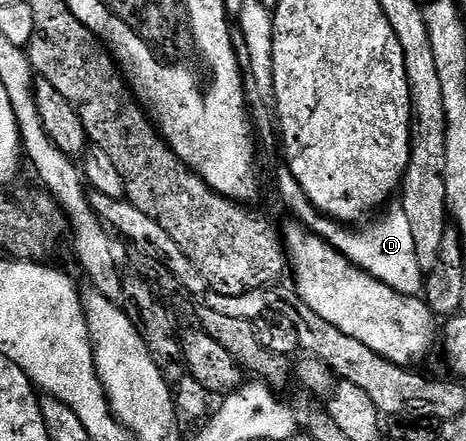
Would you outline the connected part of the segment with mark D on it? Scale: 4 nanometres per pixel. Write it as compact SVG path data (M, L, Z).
M394 207L394 210L383 215L381 214L378 221L364 229L350 229L347 230L350 232L342 237L333 238L333 247L368 275L383 279L392 290L401 295L419 296L424 289L424 271L421 271L418 265L420 256L410 220L400 207Z

